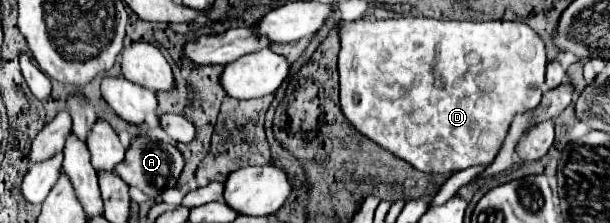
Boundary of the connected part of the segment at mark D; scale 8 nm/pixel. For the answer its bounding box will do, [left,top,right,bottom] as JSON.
[337,18,545,174]

